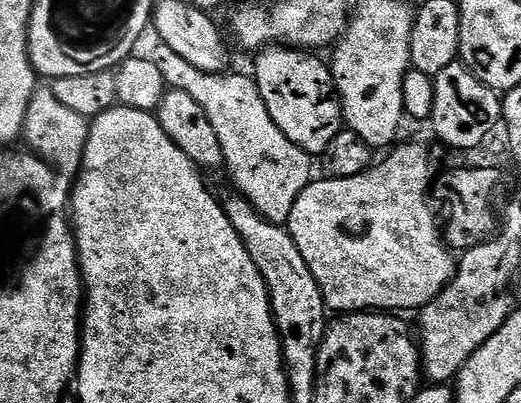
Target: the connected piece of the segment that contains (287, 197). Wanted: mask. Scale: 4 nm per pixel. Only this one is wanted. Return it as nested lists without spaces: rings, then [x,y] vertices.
[[[159,42],[155,46],[149,51],[148,58],[161,70],[165,84],[171,90],[190,93],[209,118],[221,142],[225,168],[230,169],[235,190],[270,222],[281,226],[287,224],[294,201],[313,180],[313,160],[275,125],[255,80],[234,71],[202,73],[165,43]]]

